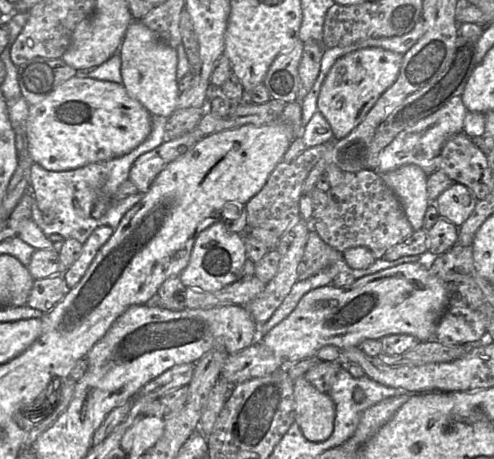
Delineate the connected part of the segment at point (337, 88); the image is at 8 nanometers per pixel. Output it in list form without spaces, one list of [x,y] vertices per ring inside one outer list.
[[[364,48],[337,60],[328,72],[318,95],[317,110],[333,131],[333,139],[349,135],[365,118],[379,97],[395,82],[403,55],[382,48]]]

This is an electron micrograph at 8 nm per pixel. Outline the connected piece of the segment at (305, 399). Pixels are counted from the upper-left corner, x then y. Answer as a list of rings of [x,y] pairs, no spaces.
[[[304,376],[294,381],[295,422],[310,442],[323,442],[333,432],[335,404],[328,393],[318,391]]]

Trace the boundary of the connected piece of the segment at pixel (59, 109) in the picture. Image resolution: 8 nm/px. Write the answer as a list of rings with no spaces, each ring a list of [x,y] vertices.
[[[73,77],[42,102],[30,105],[27,149],[33,162],[49,171],[65,171],[121,157],[150,134],[152,115],[118,83]]]

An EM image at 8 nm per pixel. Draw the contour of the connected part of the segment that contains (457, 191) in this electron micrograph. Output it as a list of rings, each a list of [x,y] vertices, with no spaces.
[[[453,183],[434,202],[441,218],[445,218],[458,228],[473,212],[478,199],[463,184]]]

